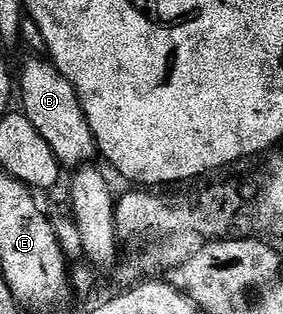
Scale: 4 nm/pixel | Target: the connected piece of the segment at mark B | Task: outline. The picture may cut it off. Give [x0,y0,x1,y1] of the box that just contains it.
[19,56,99,168]

